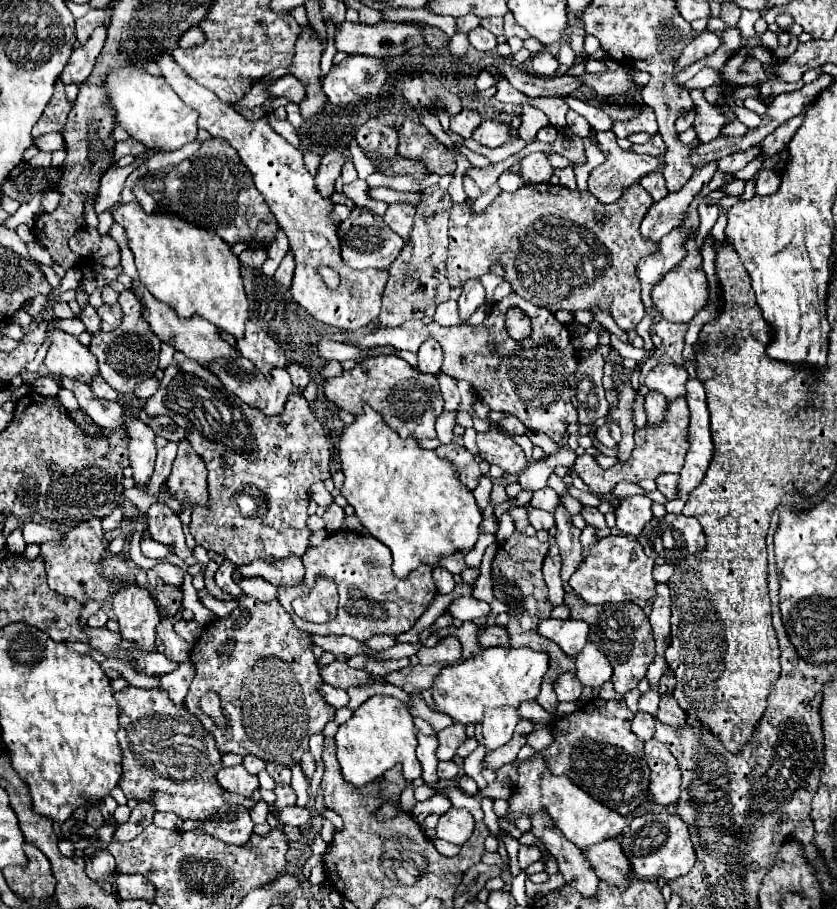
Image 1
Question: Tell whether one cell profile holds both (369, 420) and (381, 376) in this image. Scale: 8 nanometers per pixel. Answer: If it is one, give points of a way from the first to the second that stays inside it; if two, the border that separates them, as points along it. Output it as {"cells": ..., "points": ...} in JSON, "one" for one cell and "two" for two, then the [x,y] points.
{"cells":"two","points":[[355,415],[362,414],[363,408],[369,405],[373,410],[379,412],[385,419],[385,422],[395,430]]}

